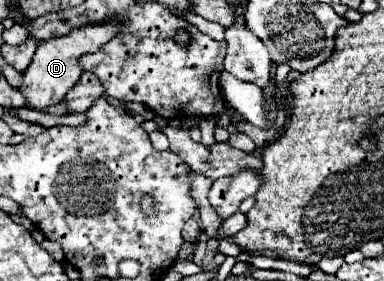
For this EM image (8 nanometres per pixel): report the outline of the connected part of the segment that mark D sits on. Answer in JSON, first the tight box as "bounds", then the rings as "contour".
{"bounds":[18,19,120,111],"contour":[[[112,19],[112,23],[90,23],[90,25],[78,27],[76,31],[70,31],[60,39],[42,41],[40,47],[36,49],[36,55],[30,67],[24,73],[24,83],[18,89],[30,101],[30,107],[36,111],[44,111],[46,107],[60,103],[82,75],[82,67],[78,59],[84,53],[96,53],[104,43],[108,43],[108,39],[112,39],[112,35],[118,35],[120,31],[118,27],[120,23],[116,23],[116,19]]]}

